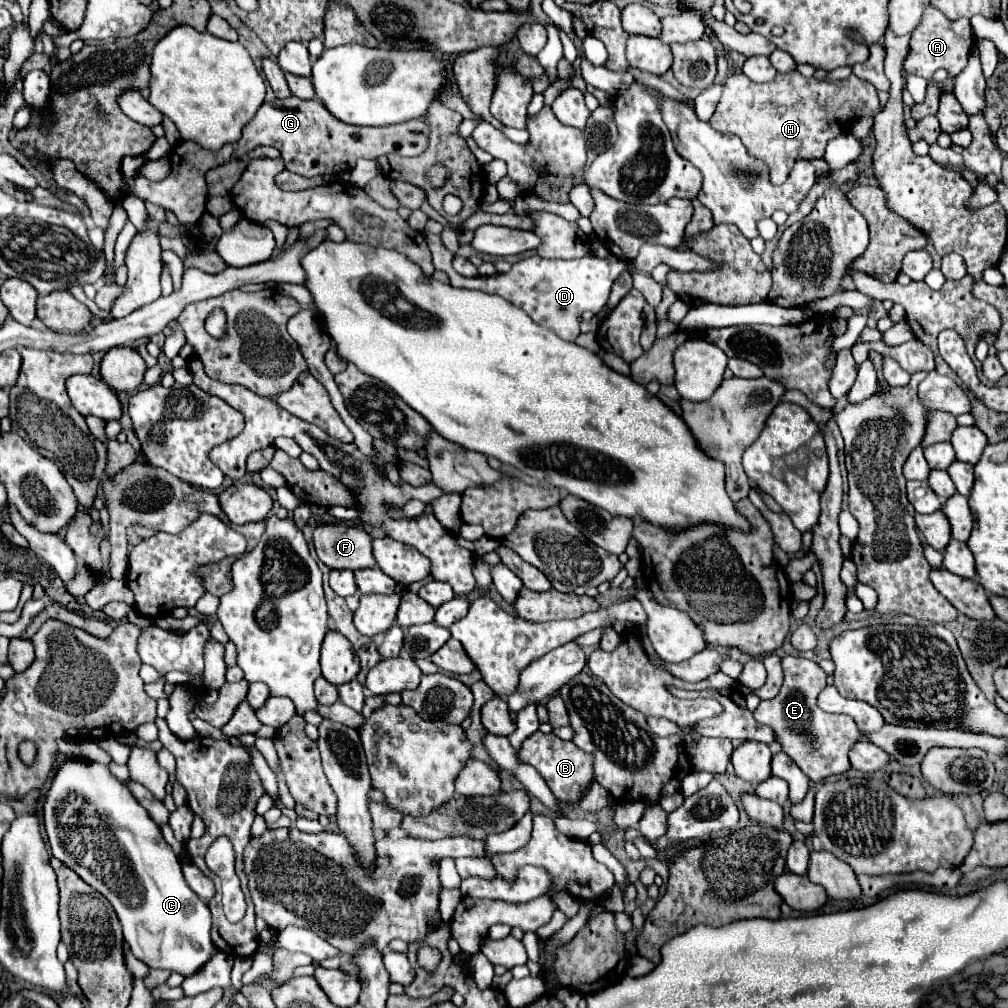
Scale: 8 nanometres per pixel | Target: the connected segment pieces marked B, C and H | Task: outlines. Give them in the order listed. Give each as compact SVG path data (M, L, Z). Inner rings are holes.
M542 731L532 733L522 743L520 759L522 759L522 763L536 767L536 771L542 775L542 779L546 781L546 785L550 787L550 791L554 793L554 797L558 801L570 799L570 791L566 793L566 789L586 789L592 781L592 759L590 759L590 755L586 755L582 749L578 749L572 741L558 739L554 733L548 733L548 735L544 735Z
M86 761L62 763L44 803L44 825L52 855L112 903L122 923L124 939L136 959L152 969L168 969L188 977L218 951L210 941L212 921L208 905L186 885L180 861L164 841L160 827L130 795L128 787L110 775L106 765Z
M798 71L792 73L778 73L774 81L770 83L754 83L744 73L734 73L726 79L722 99L710 117L710 123L714 129L722 133L734 133L742 139L742 143L752 151L752 155L766 161L770 167L772 183L784 183L786 175L790 173L790 167L796 159L812 159L824 155L824 145L834 135L840 135L842 129L850 129L852 123L858 117L864 115L876 115L880 111L878 95L872 83L858 79L856 75L850 75L842 81L818 81L814 77L804 77Z

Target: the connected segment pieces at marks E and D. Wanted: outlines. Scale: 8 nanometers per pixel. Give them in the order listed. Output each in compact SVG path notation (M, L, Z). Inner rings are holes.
M784 657L784 683L778 695L770 701L760 701L754 711L754 719L762 725L770 725L780 749L804 771L812 783L820 783L832 775L842 775L850 769L848 751L862 737L850 715L826 713L818 707L816 699L826 687L826 673L808 659Z
M424 232L425 240L432 253L432 261L436 270L446 273L448 283L452 287L462 289L478 289L484 293L496 293L510 301L512 305L524 309L534 323L548 327L564 341L574 341L580 335L580 321L584 311L598 313L610 295L612 283L628 269L628 263L614 253L606 257L580 257L580 259L544 259L540 255L526 257L512 265L508 273L496 273L490 277L462 277L454 271L452 260L455 257L442 243L440 235Z

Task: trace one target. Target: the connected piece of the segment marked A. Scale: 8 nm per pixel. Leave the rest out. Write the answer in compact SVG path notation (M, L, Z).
M928 5L924 9L920 25L912 31L910 51L904 59L904 71L918 75L918 77L924 77L928 81L932 79L932 75L938 69L946 69L952 77L956 77L968 65L968 55L972 49L974 49L974 33L972 33L970 19L950 21L938 9Z

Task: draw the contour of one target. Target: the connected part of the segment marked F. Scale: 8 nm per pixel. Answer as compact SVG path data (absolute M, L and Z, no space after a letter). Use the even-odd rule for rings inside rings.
M344 523L318 525L314 529L314 547L318 559L330 569L366 569L376 567L372 555L372 537L362 527Z

